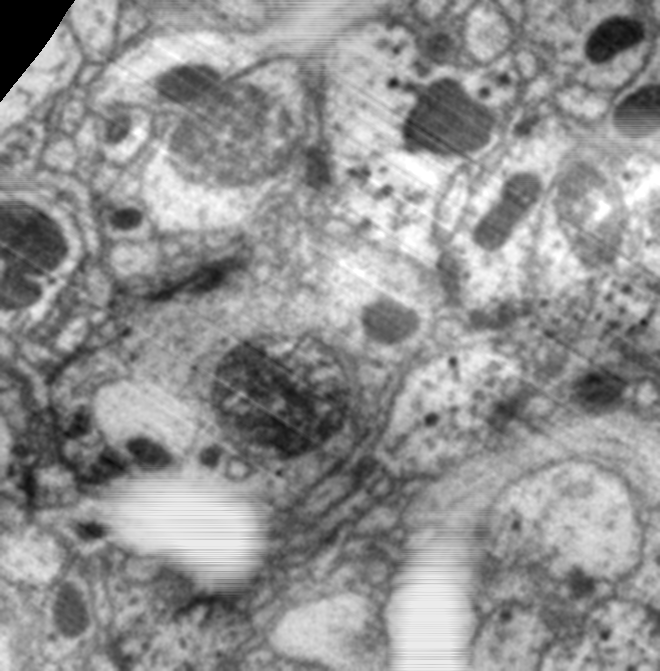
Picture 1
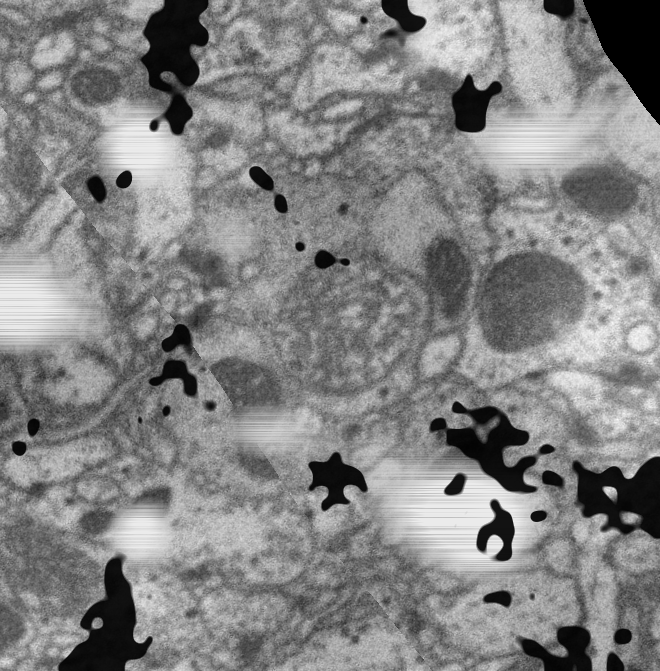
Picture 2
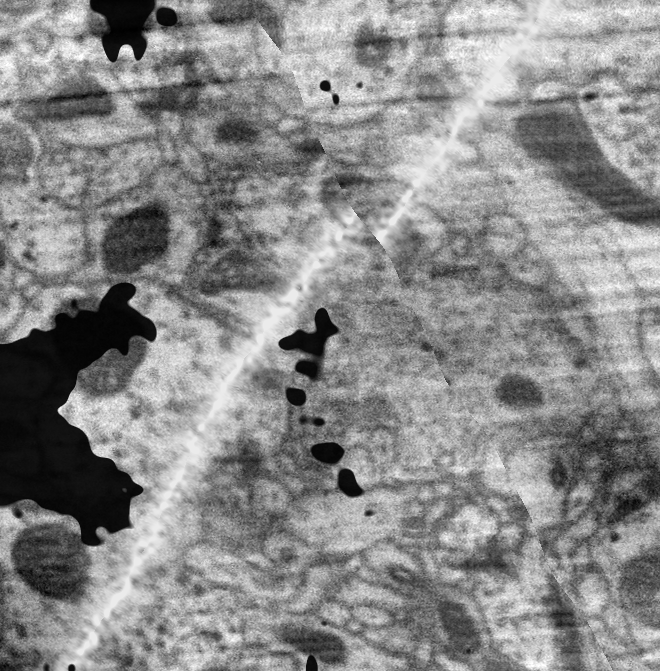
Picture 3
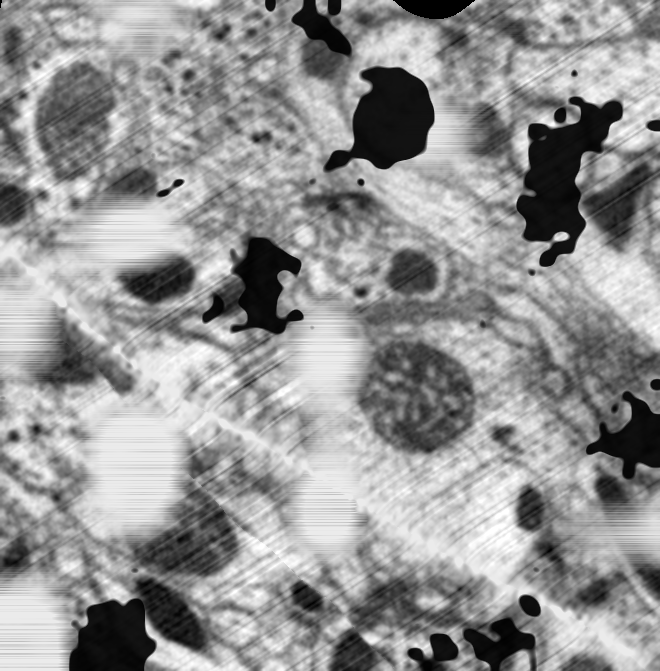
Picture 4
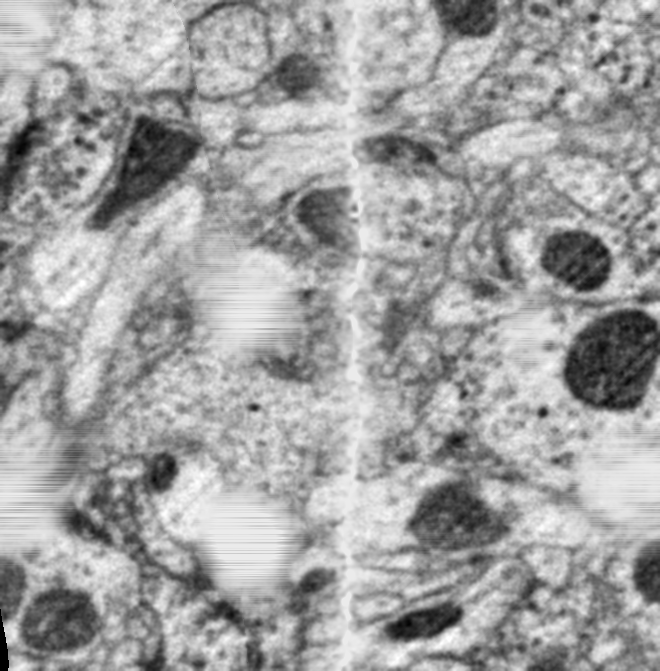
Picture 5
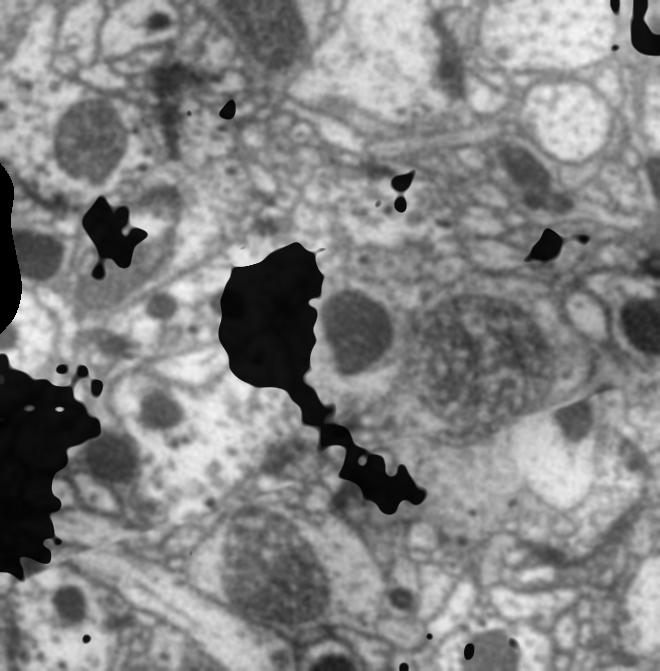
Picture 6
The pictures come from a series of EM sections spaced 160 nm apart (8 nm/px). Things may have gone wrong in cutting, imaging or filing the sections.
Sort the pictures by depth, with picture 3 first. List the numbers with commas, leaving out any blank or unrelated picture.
3, 5, 4, 1, 6, 2

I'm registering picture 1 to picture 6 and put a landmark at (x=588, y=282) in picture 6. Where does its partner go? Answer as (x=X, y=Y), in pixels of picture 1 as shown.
(x=274, y=531)

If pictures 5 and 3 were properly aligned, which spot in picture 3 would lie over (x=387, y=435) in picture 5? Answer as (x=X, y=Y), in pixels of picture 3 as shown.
(x=302, y=440)

